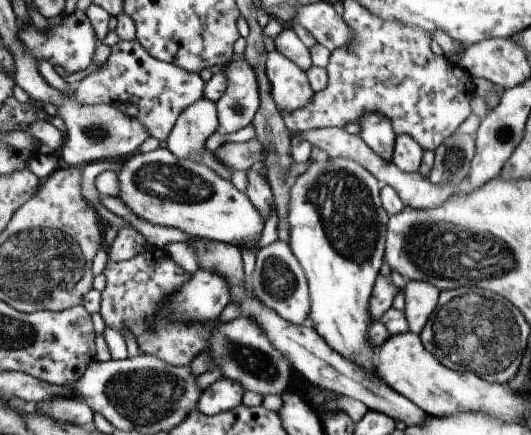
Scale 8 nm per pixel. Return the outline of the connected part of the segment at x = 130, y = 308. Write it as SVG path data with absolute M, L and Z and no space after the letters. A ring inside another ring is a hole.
M150 247L132 260L114 263L107 261L103 273L107 276L107 285L103 290L103 299L99 314L106 326L116 328L122 335L131 332L140 348L140 353L160 357L168 364L175 367L188 367L190 362L202 352L208 349L211 368L218 368L222 379L238 381L244 391L253 392L264 396L265 394L282 394L289 388L290 381L295 376L288 361L270 344L260 325L250 317L239 315L233 320L220 322L214 320L208 323L181 323L172 313L167 312L167 304L173 293L191 280L190 274L169 258L165 252Z

